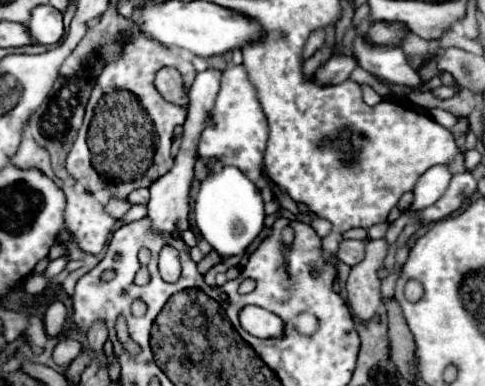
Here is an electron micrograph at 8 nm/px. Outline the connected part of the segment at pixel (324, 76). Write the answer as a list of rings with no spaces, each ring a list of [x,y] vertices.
[[[332,56],[328,62],[324,62],[316,74],[314,74],[314,82],[316,84],[340,84],[344,82],[350,72],[356,68],[356,60],[354,58],[340,58],[340,56]]]

